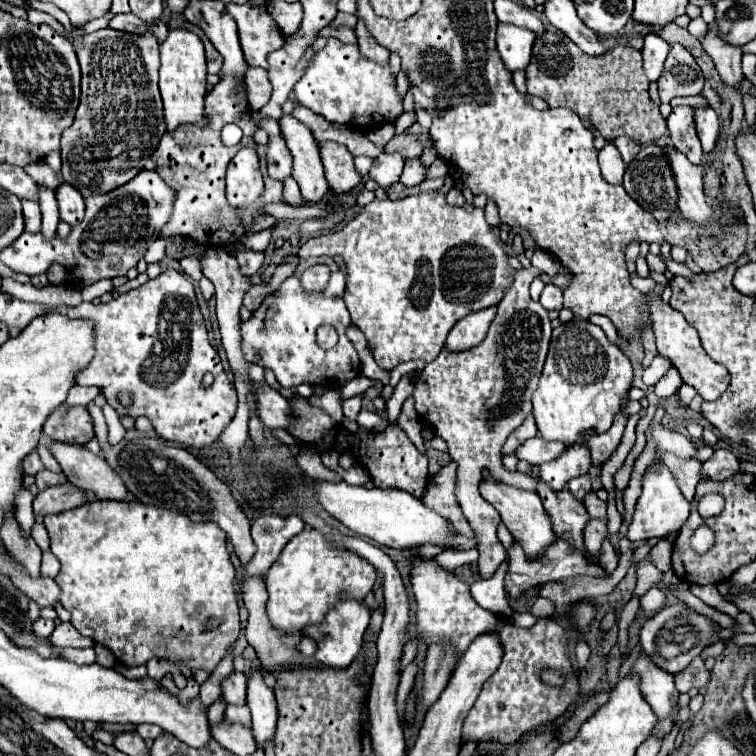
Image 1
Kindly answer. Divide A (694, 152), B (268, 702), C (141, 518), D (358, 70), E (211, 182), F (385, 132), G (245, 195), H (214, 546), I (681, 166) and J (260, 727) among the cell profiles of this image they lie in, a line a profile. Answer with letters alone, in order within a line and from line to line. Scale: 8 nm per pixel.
A
B J
C H
D
E
F
G
I

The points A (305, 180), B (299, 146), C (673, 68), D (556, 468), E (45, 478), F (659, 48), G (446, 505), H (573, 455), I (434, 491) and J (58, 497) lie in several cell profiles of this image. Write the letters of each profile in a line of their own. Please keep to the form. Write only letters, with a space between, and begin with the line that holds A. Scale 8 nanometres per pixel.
A B
C
D H
E
F
G I
J

